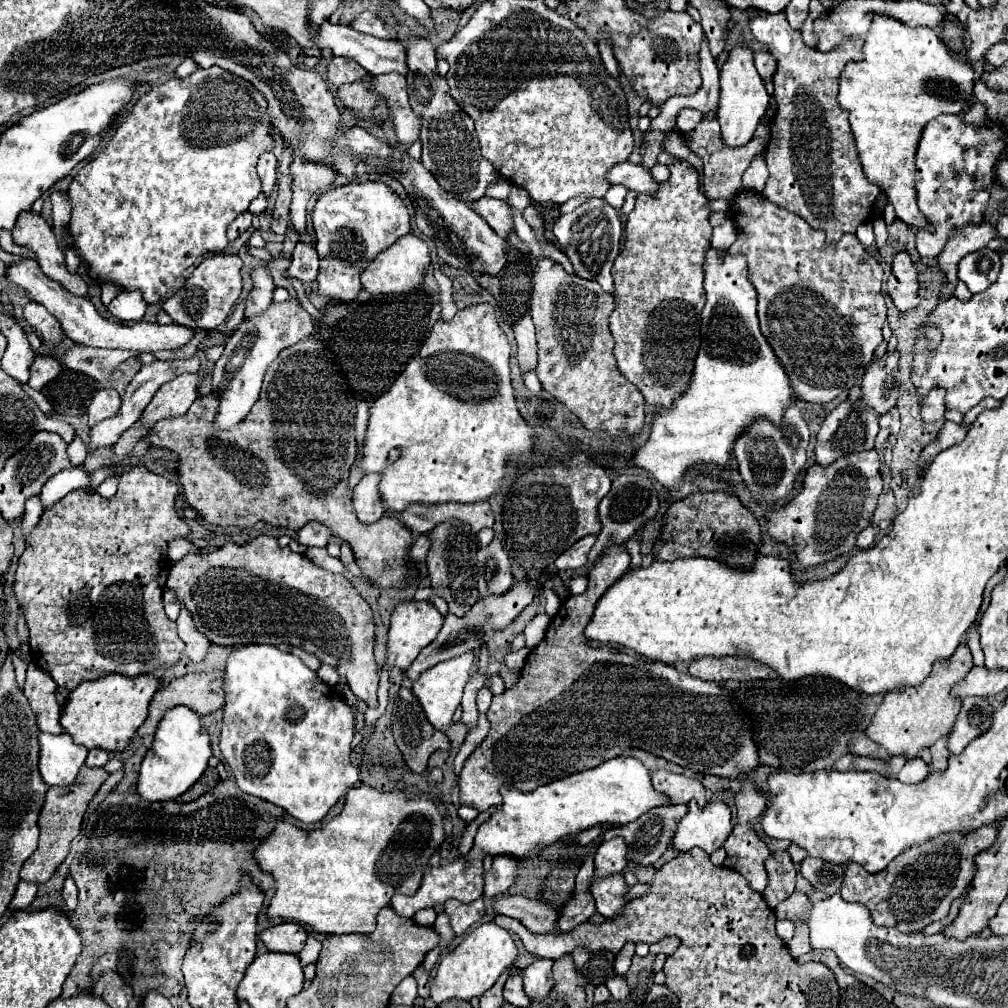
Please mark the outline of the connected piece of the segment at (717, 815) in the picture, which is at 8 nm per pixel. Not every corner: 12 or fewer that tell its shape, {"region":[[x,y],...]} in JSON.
{"region":[[724,801],[688,803],[672,847],[712,853],[732,831]]}

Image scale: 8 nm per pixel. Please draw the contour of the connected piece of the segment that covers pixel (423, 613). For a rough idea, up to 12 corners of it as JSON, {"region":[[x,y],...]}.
{"region":[[430,601],[390,617],[388,665],[402,671],[434,641],[444,617]]}

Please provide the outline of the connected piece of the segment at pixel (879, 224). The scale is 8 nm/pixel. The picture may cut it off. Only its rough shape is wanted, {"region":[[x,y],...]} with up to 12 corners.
{"region":[[884,219],[874,221],[876,245],[884,247],[888,241]]}

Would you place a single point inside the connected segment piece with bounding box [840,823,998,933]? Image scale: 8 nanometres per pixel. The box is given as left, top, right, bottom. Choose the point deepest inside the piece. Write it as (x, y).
(918, 888)

